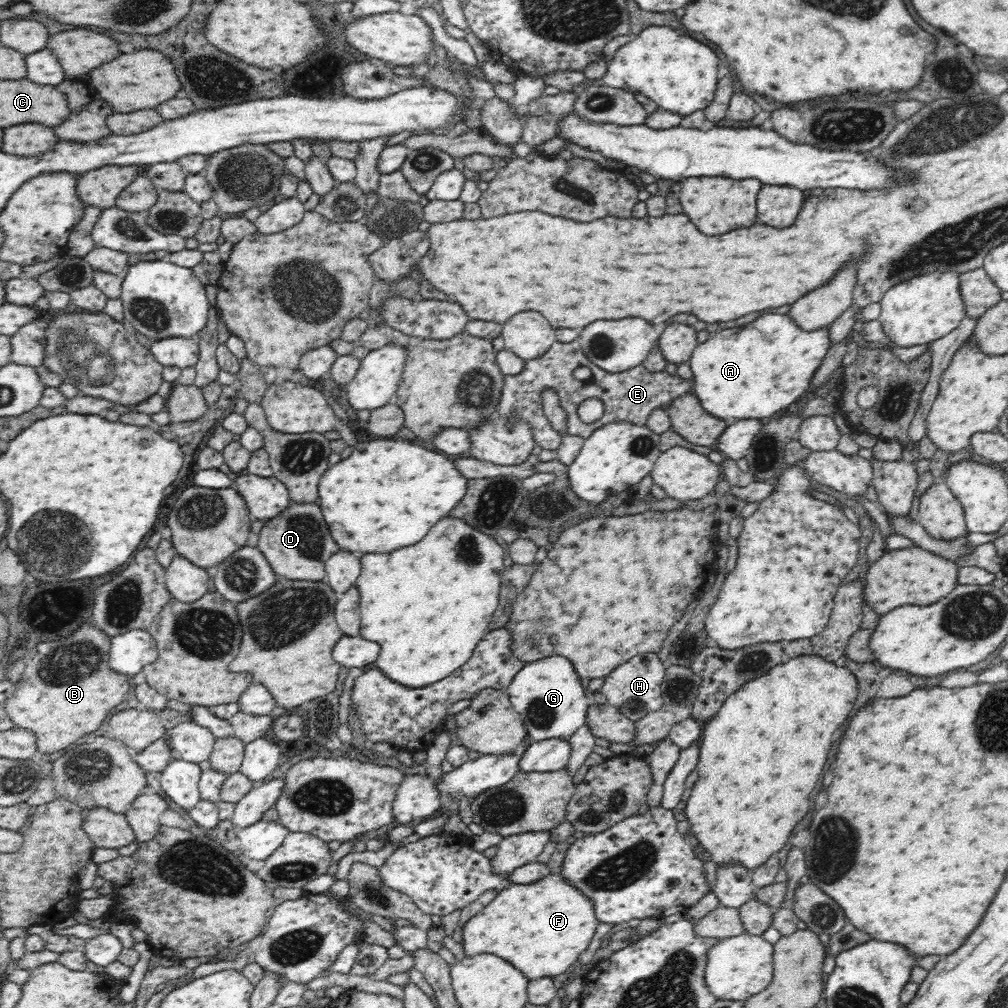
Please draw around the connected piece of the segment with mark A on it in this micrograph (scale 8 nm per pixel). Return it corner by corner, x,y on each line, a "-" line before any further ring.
764,314
744,328
728,328
712,334
700,343
689,358
693,376
691,390
700,407
709,415
728,422
742,418
770,418
778,412
790,410
810,387
812,376
830,348
829,327
812,332
804,331
786,314

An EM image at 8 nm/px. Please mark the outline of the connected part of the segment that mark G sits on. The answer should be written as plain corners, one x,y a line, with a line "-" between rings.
554,655
526,663
520,672
514,676
505,691
510,695
513,709
521,716
523,725
527,729
527,737
531,742
548,739
569,740
580,728
585,726
585,718
591,699
584,695
581,678
576,673
574,665
562,656

